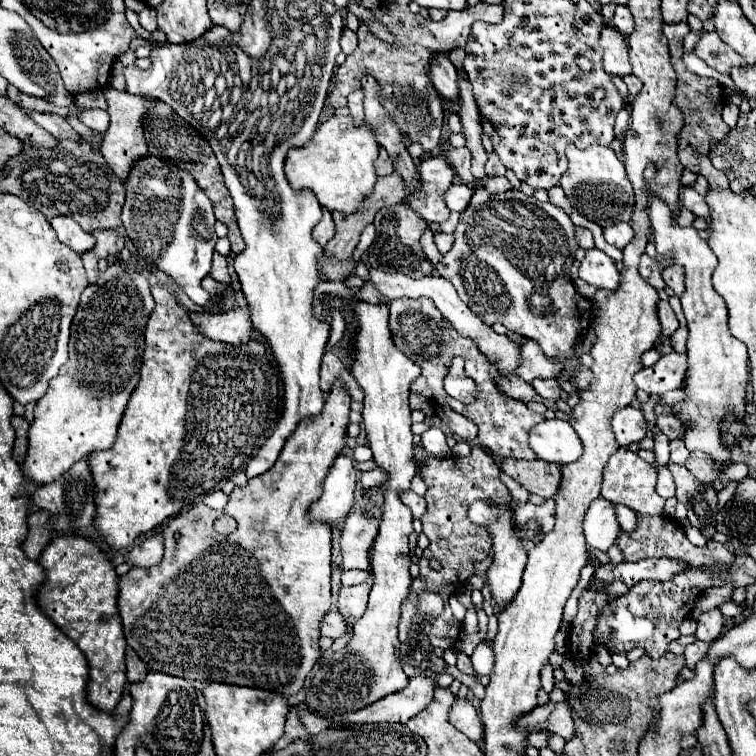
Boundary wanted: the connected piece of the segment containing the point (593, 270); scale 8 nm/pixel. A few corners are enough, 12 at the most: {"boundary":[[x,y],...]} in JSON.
{"boundary":[[601,249],[587,251],[579,279],[605,289],[617,289],[615,261]]}

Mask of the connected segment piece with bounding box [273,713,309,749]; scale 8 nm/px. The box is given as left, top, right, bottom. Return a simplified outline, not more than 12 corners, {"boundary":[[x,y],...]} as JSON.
{"boundary":[[295,713],[287,715],[285,735],[273,749],[281,749],[295,737],[309,737]]}

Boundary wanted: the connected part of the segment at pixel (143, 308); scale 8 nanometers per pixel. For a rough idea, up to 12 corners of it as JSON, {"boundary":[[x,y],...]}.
{"boundary":[[147,279],[83,291],[69,361],[35,405],[39,485],[113,447],[139,381]]}

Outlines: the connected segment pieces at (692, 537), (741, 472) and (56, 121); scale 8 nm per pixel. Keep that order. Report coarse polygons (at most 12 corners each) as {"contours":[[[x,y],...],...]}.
{"contours":[[[687,519],[681,521],[687,539],[695,547],[705,547],[707,539]],[[731,463],[713,483],[721,491],[731,481],[741,481],[749,475],[745,463]],[[29,113],[37,125],[57,139],[79,143],[81,137],[65,117]]]}

